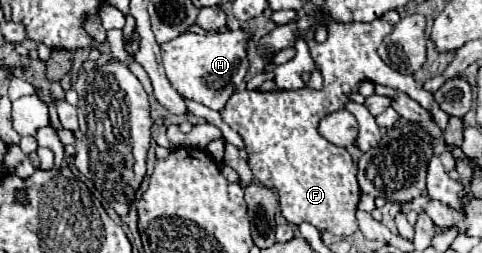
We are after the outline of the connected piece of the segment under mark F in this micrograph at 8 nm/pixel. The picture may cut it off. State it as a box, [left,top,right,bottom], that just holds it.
[221,18,449,236]

